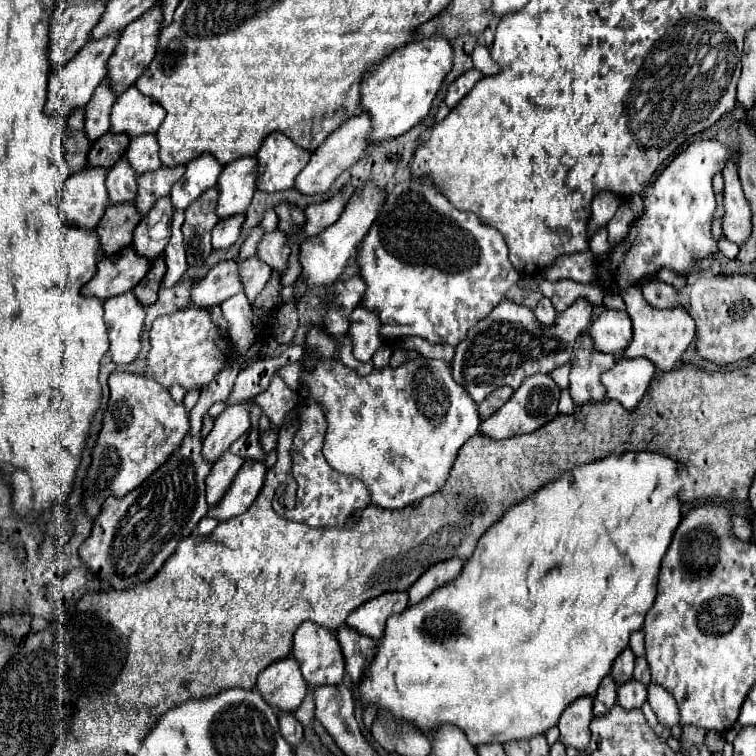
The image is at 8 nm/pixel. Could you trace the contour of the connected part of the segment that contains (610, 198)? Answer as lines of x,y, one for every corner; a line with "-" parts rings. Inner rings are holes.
600,193
592,203
592,217
588,223
588,237
592,237
598,229
606,227
608,221
614,217
616,209
620,205
620,197
612,193

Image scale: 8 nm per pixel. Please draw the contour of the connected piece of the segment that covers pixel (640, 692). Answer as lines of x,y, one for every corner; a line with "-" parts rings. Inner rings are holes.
630,679
630,681
626,681
626,683
622,683
618,687
618,703
624,709
642,707
644,701
646,701
646,687
644,687
644,683
640,683
636,679

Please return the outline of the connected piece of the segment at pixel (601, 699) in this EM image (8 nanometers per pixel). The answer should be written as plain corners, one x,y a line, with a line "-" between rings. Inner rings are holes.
606,675
594,695
594,715
602,715
616,703
616,683
610,675

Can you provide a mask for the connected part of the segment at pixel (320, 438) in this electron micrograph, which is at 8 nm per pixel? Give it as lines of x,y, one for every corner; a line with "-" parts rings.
308,397
300,407
298,407
298,431
294,433
292,441
292,477
298,483
298,495
296,495
296,505
294,509
284,509
278,503
278,497
282,493
282,487
278,489
274,497
274,511
282,515
284,519
298,521
298,523
308,523
310,527
338,527
344,525
356,511
362,511
368,507
370,501
370,491
364,485
362,479
352,477
352,475
342,475
334,471
328,461
322,455
322,445
324,445
324,435
326,435
326,417
320,409
320,405

